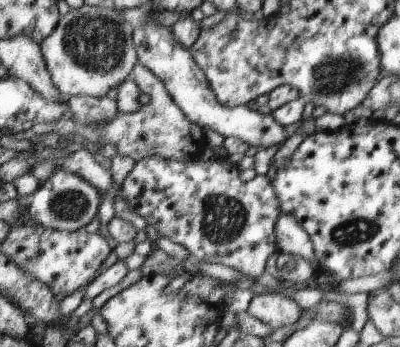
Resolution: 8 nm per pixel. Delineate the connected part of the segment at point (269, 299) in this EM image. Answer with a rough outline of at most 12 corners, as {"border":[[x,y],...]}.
{"border":[[254,292],[246,314],[273,330],[302,310],[287,296]]}

